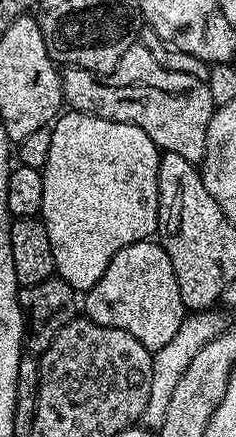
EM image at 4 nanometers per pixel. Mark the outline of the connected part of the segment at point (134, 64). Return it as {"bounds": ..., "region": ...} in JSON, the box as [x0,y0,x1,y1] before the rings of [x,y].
{"bounds":[63,43,216,163],"region":[[[138,43],[129,47],[125,55],[117,63],[114,71],[106,75],[90,73],[88,69],[64,68],[63,100],[74,112],[92,113],[95,117],[129,123],[133,127],[141,127],[149,139],[163,153],[176,153],[192,163],[202,162],[205,155],[205,131],[209,127],[209,119],[216,111],[213,95],[209,95],[207,82],[193,79],[193,75],[185,75],[177,71],[169,71],[149,55],[144,45]]]}

